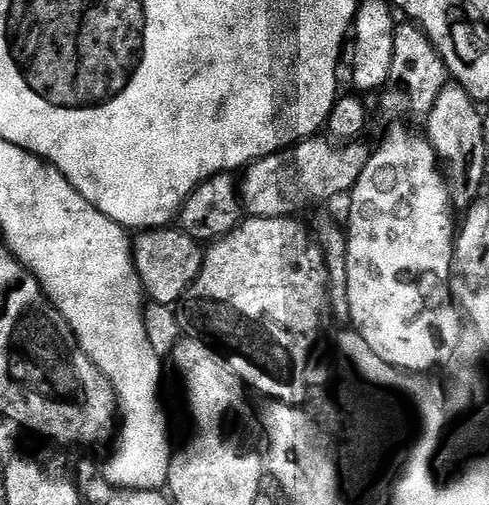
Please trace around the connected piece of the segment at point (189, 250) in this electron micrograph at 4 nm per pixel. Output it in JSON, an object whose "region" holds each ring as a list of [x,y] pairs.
{"region":[[[178,227],[147,229],[133,238],[134,266],[142,281],[145,296],[150,301],[177,306],[181,297],[189,294],[190,286],[200,275],[204,249]]]}

